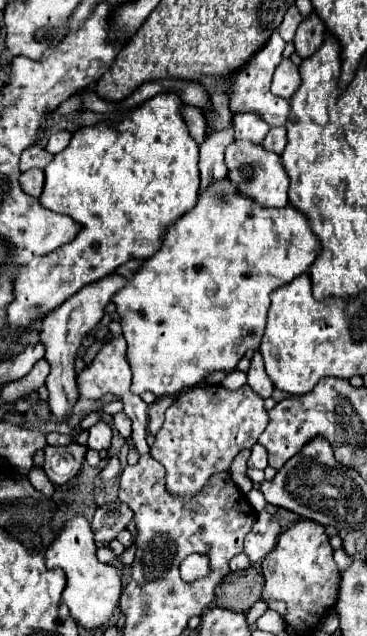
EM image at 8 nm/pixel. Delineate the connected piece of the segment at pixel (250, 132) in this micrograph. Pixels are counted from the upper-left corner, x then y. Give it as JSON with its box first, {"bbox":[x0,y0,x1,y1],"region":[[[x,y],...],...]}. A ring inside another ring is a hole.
{"bbox":[234,114,270,144],"region":[[[236,114],[234,130],[236,130],[236,140],[262,144],[270,128],[266,126],[266,122],[262,122],[262,118],[258,118],[258,114]]]}

